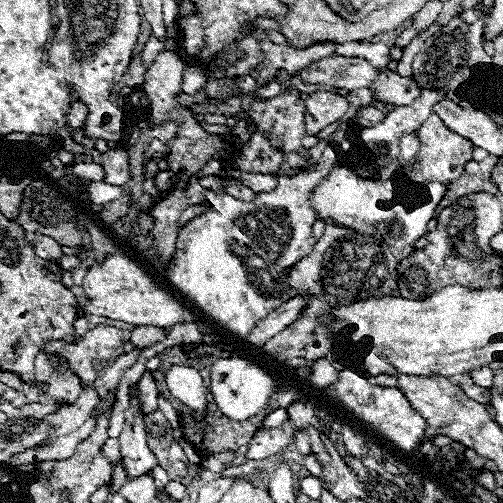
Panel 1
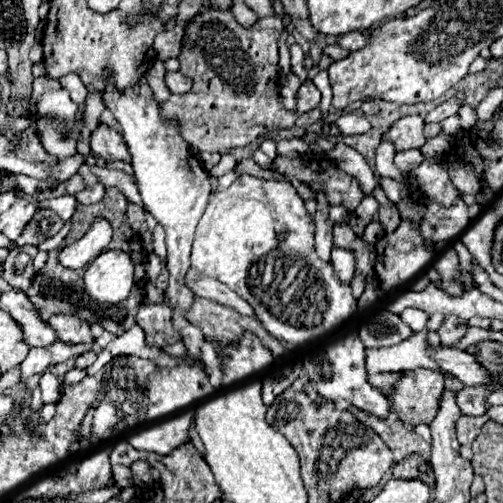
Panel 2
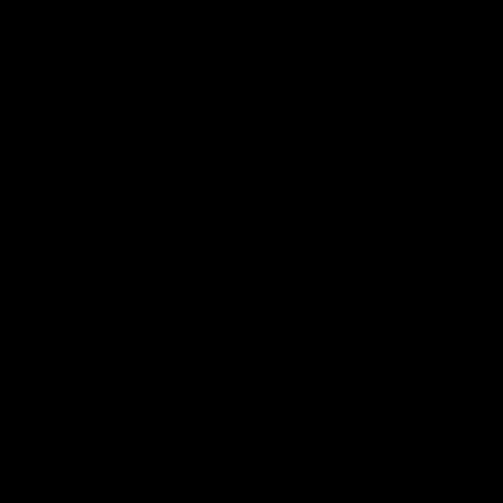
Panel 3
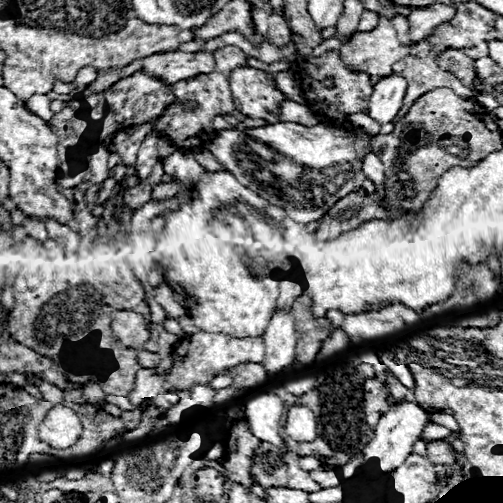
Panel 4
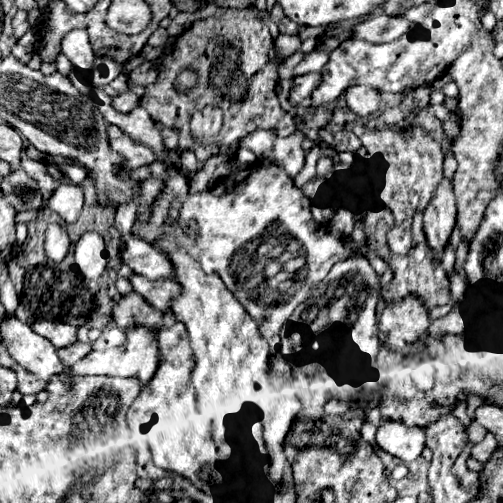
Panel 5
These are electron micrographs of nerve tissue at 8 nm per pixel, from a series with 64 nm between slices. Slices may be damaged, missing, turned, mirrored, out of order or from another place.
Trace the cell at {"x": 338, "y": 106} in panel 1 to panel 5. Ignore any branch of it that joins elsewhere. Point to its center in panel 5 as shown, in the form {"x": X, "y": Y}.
{"x": 400, "y": 327}

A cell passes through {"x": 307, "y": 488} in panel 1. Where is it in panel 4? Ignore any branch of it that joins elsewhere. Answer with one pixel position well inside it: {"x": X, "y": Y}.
{"x": 445, "y": 419}

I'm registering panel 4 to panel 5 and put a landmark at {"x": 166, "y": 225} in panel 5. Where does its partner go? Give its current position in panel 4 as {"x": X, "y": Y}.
{"x": 240, "y": 346}

